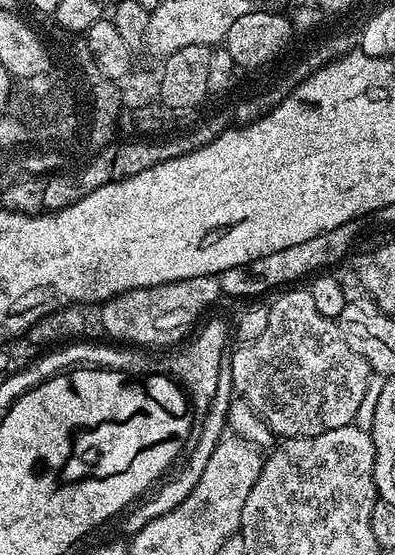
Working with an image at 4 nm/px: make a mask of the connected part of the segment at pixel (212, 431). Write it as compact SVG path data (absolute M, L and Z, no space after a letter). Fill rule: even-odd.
M226 349L222 354L222 363L218 372L218 385L215 394L211 398L211 406L208 411L203 413L202 426L198 440L195 442L188 458L168 480L163 479L155 485L152 493L142 496L128 505L126 509L120 511L115 518L111 519L110 527L118 534L124 534L126 538L141 531L152 519L165 515L172 511L193 491L194 485L202 478L206 470L207 461L213 455L214 448L220 442L225 430L227 429L227 418L230 405L234 400L233 376L232 376L232 350Z

